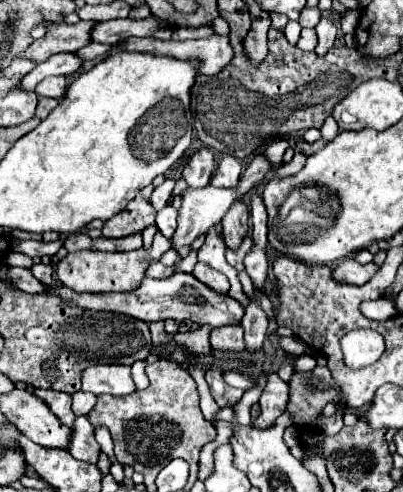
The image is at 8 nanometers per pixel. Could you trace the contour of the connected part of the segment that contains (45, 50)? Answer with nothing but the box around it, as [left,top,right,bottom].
[19,21,97,63]

